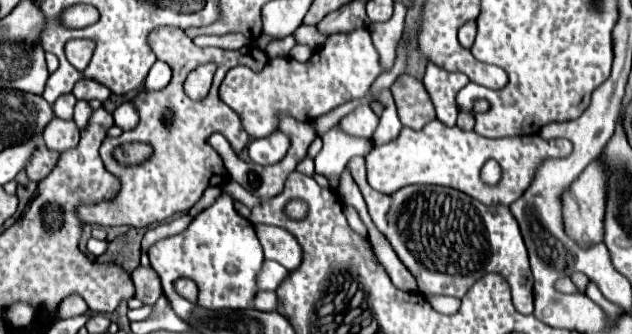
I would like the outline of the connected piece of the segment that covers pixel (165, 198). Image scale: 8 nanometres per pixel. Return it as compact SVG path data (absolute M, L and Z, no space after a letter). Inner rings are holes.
M156 27L148 35L148 45L154 51L154 55L160 61L170 65L172 81L160 93L146 93L146 89L140 91L134 99L134 103L140 111L140 123L132 131L124 131L116 139L112 139L112 137L104 139L104 143L100 147L100 157L104 161L104 167L122 181L122 189L112 203L100 203L96 207L92 207L92 205L80 207L80 219L84 219L90 225L100 225L100 227L114 227L114 225L148 227L152 223L166 221L172 215L188 213L188 209L202 197L204 189L222 185L228 181L228 173L222 165L222 157L212 149L212 145L208 143L208 137L212 133L220 131L232 143L236 153L242 151L250 141L250 137L242 131L238 115L218 97L218 87L220 87L224 75L232 67L246 65L252 71L262 71L262 67L268 63L268 55L256 43L248 44L250 44L250 39L244 47L244 59L238 59L240 49L223 49L229 50L230 54L213 55L212 58L212 50L218 47L198 47L181 28ZM204 63L214 63L218 67L218 73L214 79L214 93L208 93L208 97L204 101L190 101L184 95L182 85L184 85L188 73ZM128 141L150 143L154 147L154 155L138 169L116 169L112 149L116 145L122 145Z

